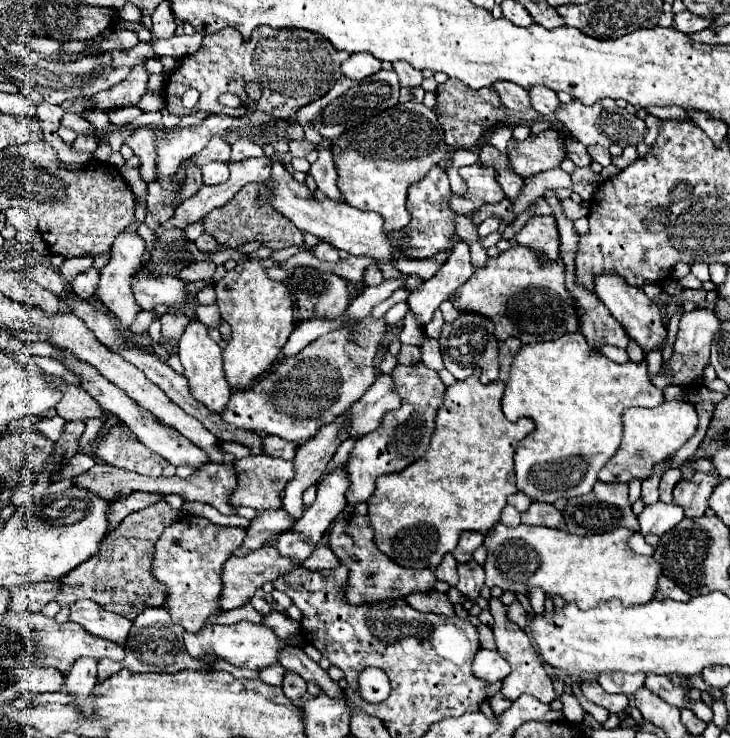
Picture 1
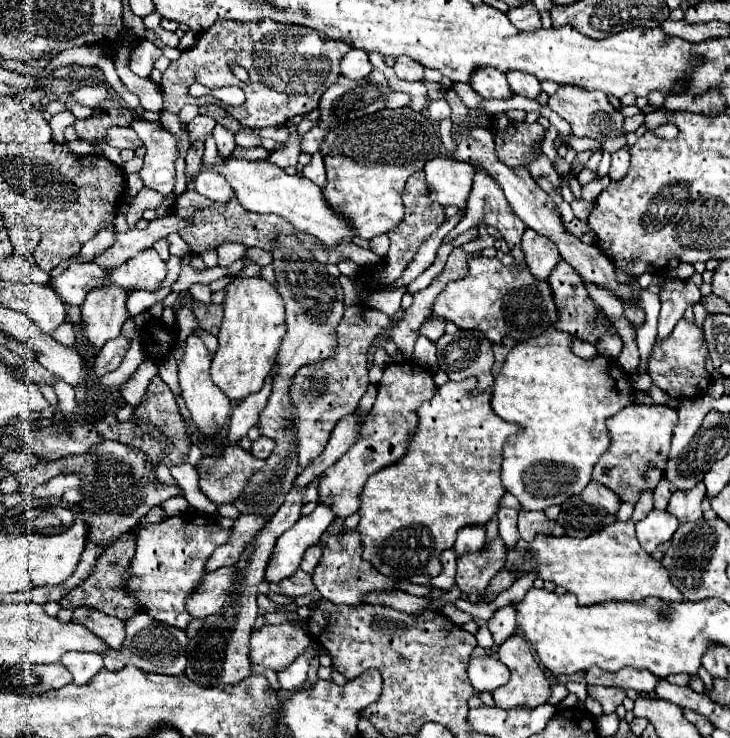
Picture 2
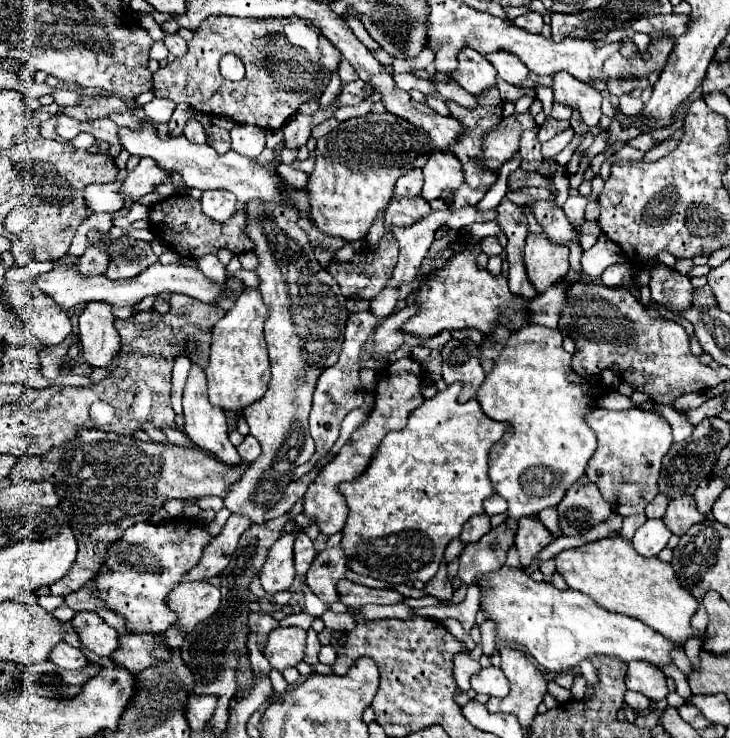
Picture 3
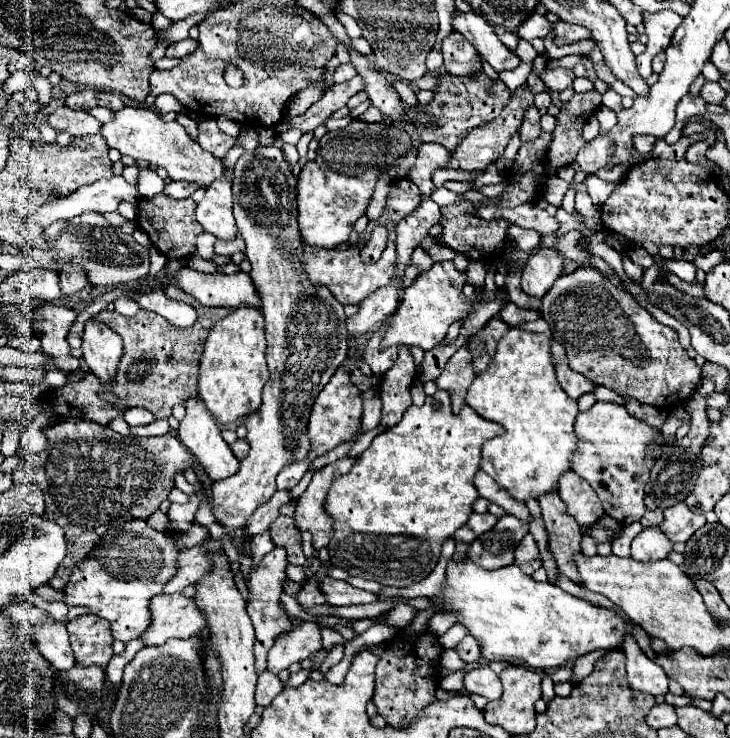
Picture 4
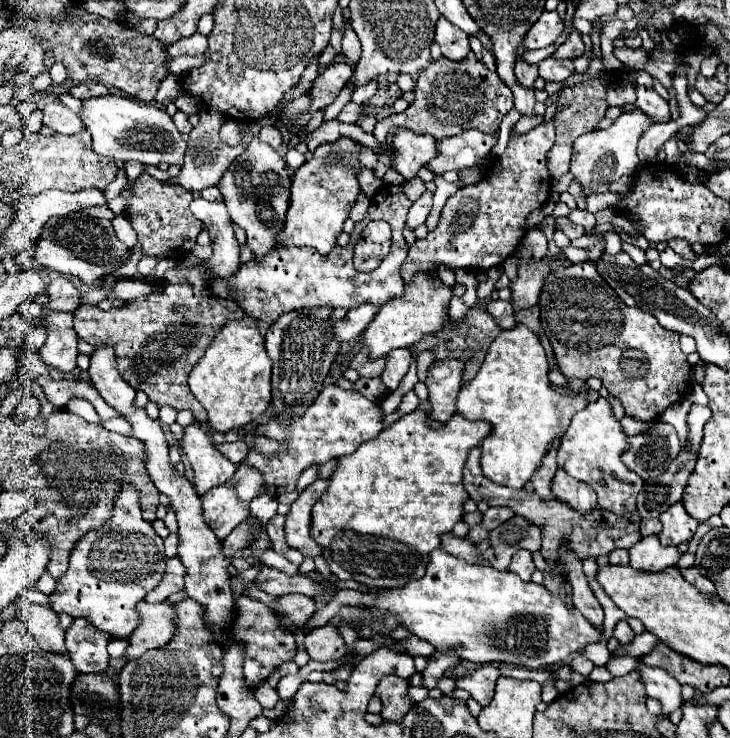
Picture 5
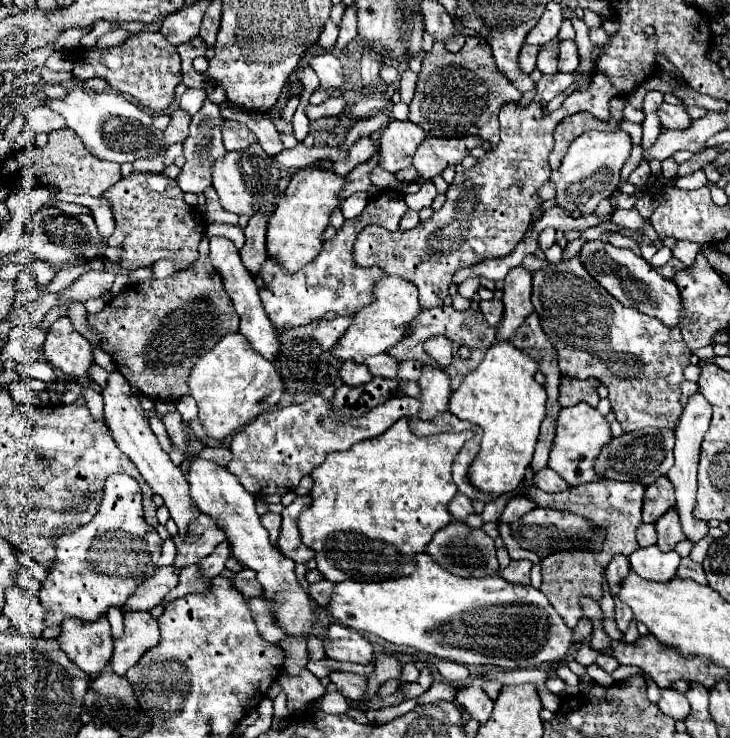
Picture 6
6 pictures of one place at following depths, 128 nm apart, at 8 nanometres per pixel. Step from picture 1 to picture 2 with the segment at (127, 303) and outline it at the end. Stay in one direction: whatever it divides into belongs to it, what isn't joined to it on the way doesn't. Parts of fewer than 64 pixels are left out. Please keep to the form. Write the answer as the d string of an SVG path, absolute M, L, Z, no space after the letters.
M112 270L106 272L106 284L100 286L100 288L96 288L96 290L92 290L92 292L86 296L84 304L82 304L84 336L86 336L86 340L88 340L88 344L90 344L94 356L102 350L102 346L104 346L108 340L112 340L112 338L116 338L116 336L120 334L120 328L122 328L124 320L128 318L128 314L126 314L126 300L128 300L128 296L126 296L124 288L120 288L120 286L116 286L116 284L110 282L110 278L108 278L110 272L112 272Z

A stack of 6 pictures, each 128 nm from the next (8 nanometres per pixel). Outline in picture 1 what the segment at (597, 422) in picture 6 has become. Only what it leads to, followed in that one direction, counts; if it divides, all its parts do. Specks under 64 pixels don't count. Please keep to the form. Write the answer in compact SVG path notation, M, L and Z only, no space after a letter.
M664 402L656 408L626 408L624 416L622 416L622 442L620 448L616 452L616 456L612 456L612 460L608 460L608 464L604 464L604 468L600 468L600 482L624 482L628 484L630 480L646 480L654 466L658 462L662 462L668 454L676 452L694 432L698 426L698 416L692 404L688 402Z

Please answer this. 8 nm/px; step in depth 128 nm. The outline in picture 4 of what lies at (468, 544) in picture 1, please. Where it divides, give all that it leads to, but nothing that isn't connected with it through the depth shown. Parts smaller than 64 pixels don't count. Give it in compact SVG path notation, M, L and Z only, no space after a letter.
M486 512L486 514L472 514L470 520L468 520L468 526L472 528L472 532L474 532L476 536L480 536L480 534L492 530L496 522L498 522L496 516L490 514L490 512Z

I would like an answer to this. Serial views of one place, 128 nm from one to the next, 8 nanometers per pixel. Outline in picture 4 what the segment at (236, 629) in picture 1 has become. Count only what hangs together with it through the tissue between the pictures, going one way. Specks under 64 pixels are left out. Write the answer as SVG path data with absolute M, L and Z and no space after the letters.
M304 622L302 626L294 628L292 632L280 636L268 654L268 670L272 674L280 674L290 664L310 658L314 652L320 652L322 634L316 622Z

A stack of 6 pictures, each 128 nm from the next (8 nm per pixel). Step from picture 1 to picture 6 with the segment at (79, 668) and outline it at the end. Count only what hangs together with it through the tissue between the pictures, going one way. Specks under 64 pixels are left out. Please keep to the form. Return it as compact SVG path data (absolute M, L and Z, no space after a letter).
M12 586L6 592L6 606L2 614L10 620L12 628L28 638L40 638L44 626L44 608L36 596L20 586Z

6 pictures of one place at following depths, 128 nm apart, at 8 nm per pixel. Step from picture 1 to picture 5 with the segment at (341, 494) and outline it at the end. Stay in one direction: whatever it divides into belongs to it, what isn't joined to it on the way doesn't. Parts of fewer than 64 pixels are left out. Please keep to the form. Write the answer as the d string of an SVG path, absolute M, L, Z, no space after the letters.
M260 564L232 578L232 594L236 596L236 628L232 628L232 636L236 636L236 640L244 644L244 684L248 684L248 688L252 690L258 688L270 676L272 670L276 670L284 662L290 662L296 656L294 634L284 632L280 628L276 616L266 604L254 602L242 592L246 584L252 584L256 580L258 572L260 572Z

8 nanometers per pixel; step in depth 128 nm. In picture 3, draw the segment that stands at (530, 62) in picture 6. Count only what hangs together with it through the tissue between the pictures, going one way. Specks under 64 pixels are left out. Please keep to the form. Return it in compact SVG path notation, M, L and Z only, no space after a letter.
M530 112L512 114L508 118L504 118L496 128L492 128L484 136L482 154L480 154L480 160L484 160L484 166L498 170L512 154L518 152L520 134L534 126L536 126L536 122Z

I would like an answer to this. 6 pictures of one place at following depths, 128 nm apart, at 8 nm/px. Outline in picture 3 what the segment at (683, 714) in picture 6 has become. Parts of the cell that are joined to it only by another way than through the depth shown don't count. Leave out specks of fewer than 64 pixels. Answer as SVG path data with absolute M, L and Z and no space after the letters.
M632 660L632 664L628 664L626 688L644 694L650 700L664 700L668 694L666 676L660 668L652 668L652 664L644 660Z

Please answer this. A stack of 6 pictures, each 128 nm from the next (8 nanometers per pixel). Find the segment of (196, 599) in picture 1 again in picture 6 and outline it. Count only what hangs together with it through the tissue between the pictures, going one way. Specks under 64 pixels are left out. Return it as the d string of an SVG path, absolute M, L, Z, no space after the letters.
M112 474L104 484L104 496L100 500L96 516L88 524L72 532L56 532L56 542L52 542L52 546L56 548L56 560L52 568L48 568L48 576L40 584L40 596L38 596L46 610L44 616L46 626L58 626L62 624L62 620L70 616L92 622L104 616L108 606L118 606L118 608L124 606L126 598L144 582L144 578L152 576L158 570L156 560L160 558L162 538L158 536L156 528L144 522L142 494L138 482L126 474Z

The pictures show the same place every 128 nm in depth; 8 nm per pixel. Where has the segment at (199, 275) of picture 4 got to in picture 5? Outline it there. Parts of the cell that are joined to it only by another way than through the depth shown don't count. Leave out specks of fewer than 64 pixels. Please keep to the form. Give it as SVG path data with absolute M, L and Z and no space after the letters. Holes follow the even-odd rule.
M384 184L372 198L370 208L366 212L366 218L362 222L354 224L354 230L350 234L348 246L336 246L330 254L320 256L312 248L274 248L268 252L268 256L260 260L250 260L242 264L238 274L230 280L216 280L210 288L216 296L232 298L238 302L238 306L252 318L262 320L266 324L274 324L284 312L292 310L304 310L304 308L334 308L342 306L346 310L356 308L360 304L376 304L382 306L390 298L400 296L404 292L404 280L400 276L400 266L406 258L408 244L402 236L402 228L406 224L406 214L412 202L408 196L400 190L400 186ZM370 220L386 220L392 226L392 252L382 260L382 264L372 272L358 272L352 266L352 248L362 232L362 228Z

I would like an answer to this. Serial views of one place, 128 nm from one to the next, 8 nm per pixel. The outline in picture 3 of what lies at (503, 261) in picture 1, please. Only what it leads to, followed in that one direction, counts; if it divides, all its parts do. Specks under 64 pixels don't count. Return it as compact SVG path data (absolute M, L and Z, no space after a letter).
M460 252L456 256L452 256L444 268L436 270L434 274L430 274L426 278L426 282L416 288L416 298L414 298L414 304L416 304L416 314L404 322L402 326L402 332L404 334L412 334L416 338L432 338L436 334L440 334L442 330L460 330L460 328L478 328L480 332L484 334L490 334L490 330L496 326L496 320L500 316L506 316L512 324L514 324L514 330L520 330L528 318L530 318L530 312L528 312L528 302L526 298L522 296L514 296L508 288L508 280L502 278L502 276L490 276L486 270L480 270L476 268L476 258L468 252Z

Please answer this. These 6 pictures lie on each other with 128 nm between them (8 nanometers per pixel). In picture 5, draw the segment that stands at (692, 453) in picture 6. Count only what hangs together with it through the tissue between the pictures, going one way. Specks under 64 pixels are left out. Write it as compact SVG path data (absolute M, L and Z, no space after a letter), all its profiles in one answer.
M692 404L688 416L686 416L686 424L688 424L688 436L686 436L686 448L692 452L698 452L698 446L702 442L702 428L704 424L710 420L710 408L708 406L700 406L700 404Z

